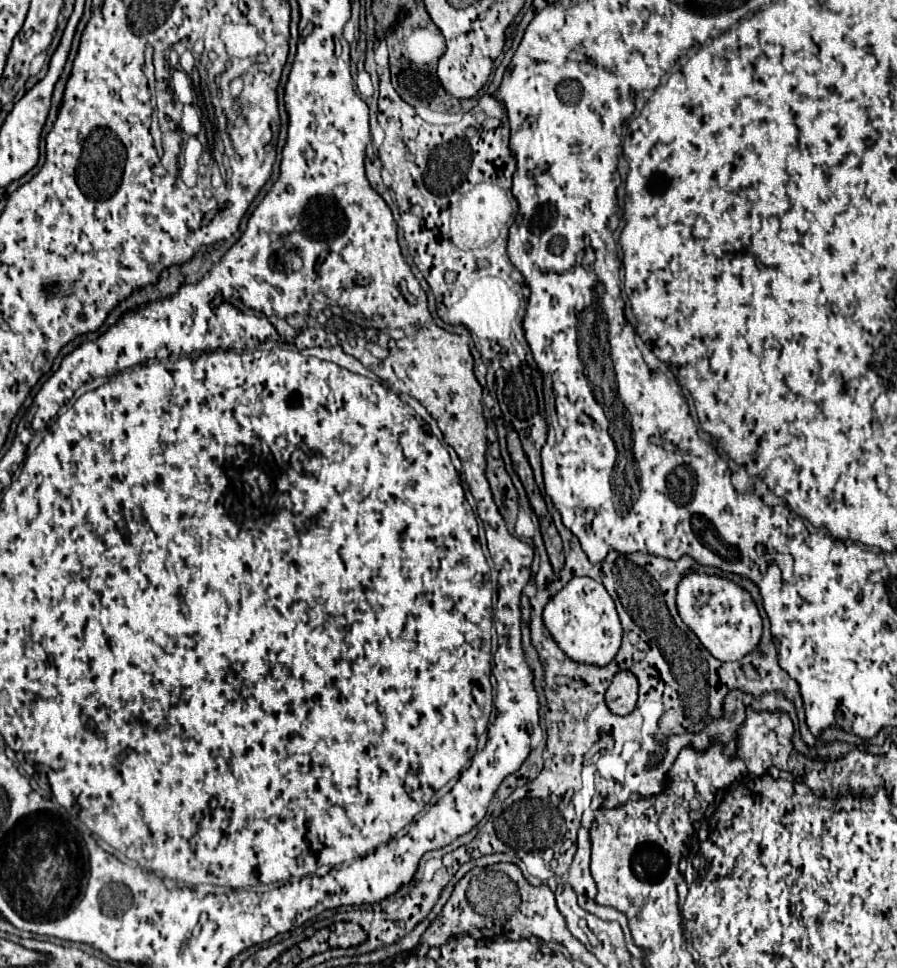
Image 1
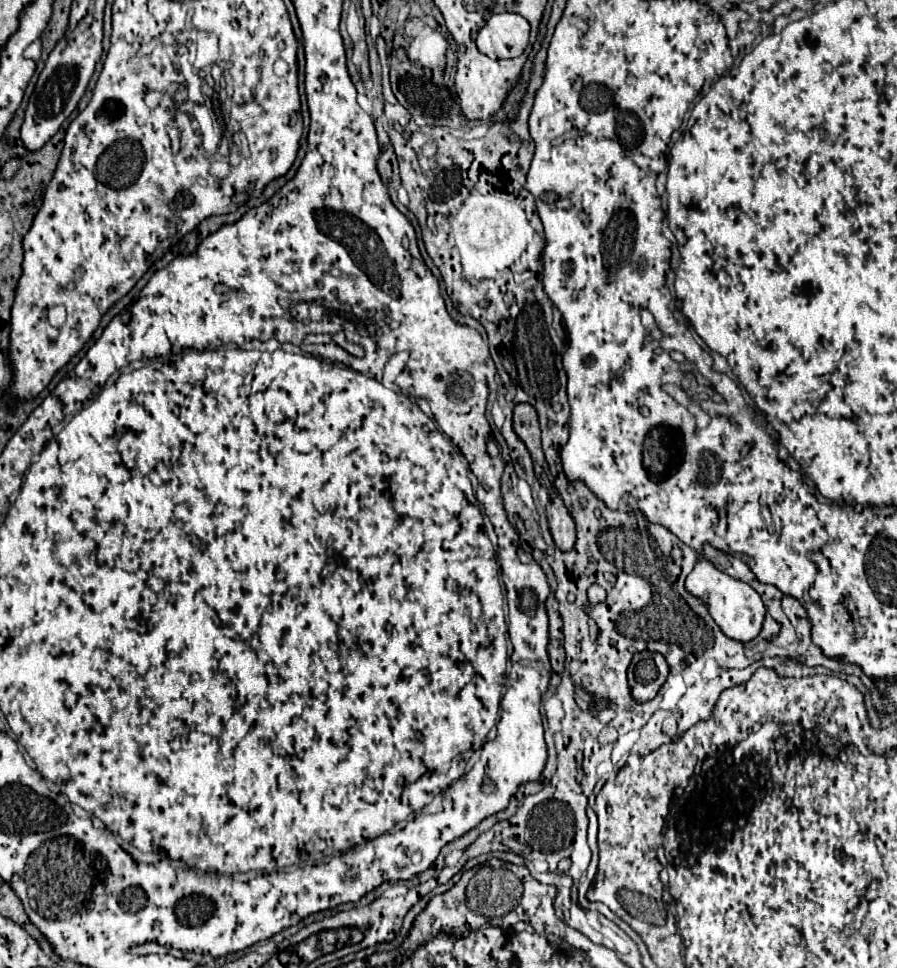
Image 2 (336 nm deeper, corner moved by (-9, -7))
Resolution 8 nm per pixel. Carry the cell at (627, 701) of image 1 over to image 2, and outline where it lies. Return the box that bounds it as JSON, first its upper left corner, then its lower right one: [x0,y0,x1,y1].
[627,652,669,702]

